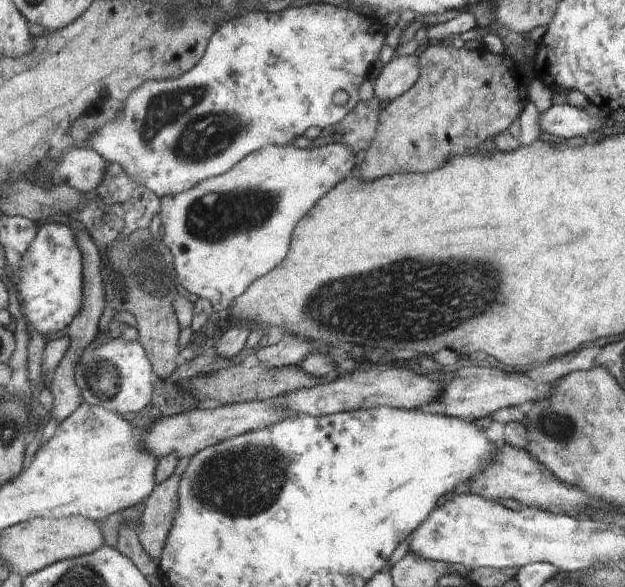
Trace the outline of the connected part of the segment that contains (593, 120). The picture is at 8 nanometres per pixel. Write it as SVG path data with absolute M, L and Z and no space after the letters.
M551 105L544 113L540 113L538 122L540 137L543 134L559 136L559 138L573 138L586 136L605 124L605 113L589 115L571 105Z

